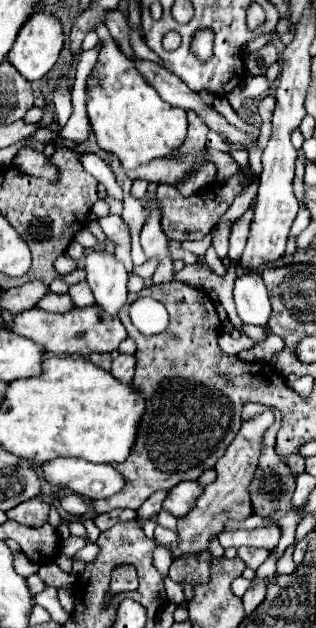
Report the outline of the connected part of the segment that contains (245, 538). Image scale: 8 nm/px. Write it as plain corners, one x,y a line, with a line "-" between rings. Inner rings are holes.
256,528
256,530
230,530
222,532
218,536
218,542
222,548
230,546
256,546
256,548
268,548
272,550
280,540
280,528

